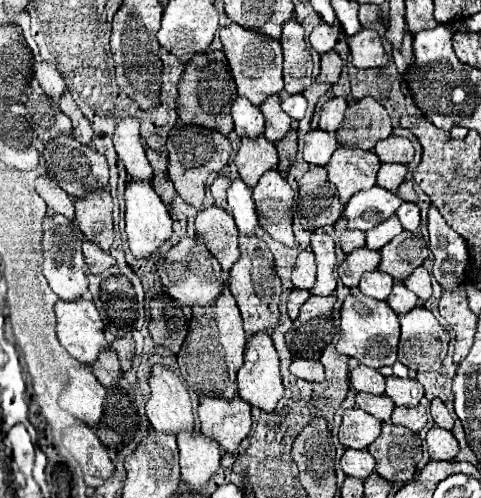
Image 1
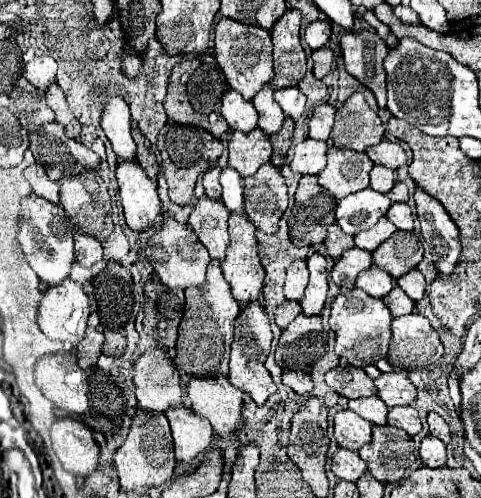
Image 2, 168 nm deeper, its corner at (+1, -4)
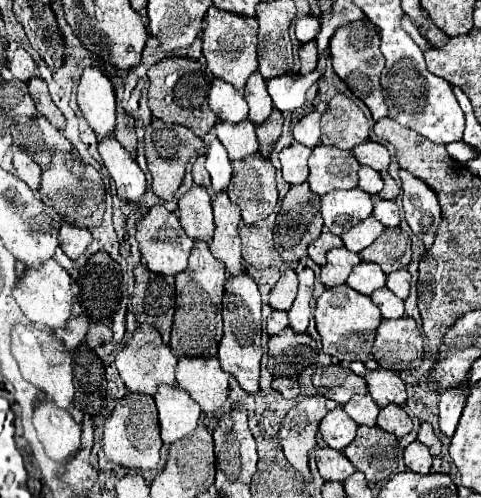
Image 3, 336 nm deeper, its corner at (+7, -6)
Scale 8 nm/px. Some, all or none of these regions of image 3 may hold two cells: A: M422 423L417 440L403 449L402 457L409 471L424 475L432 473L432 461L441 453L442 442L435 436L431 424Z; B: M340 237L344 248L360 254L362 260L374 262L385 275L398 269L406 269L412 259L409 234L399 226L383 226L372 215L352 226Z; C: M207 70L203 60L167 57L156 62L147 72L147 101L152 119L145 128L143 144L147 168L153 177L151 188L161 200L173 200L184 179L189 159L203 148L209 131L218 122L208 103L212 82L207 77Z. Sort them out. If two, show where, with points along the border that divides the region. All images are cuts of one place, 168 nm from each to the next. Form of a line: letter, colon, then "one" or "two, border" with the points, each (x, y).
A: two, border (417, 441), (423, 444), (433, 457)
B: two, border (386, 227), (373, 241), (359, 253)
C: two, border (152, 117), (157, 117), (165, 122), (184, 125), (197, 136), (204, 139)

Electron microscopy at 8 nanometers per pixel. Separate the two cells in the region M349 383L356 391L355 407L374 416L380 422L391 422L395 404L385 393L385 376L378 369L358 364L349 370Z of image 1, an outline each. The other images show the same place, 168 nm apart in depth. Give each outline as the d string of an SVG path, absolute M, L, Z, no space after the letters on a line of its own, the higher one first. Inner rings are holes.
M358 364L356 368L349 370L349 383L356 393L370 393L382 395L385 393L385 376L378 369L369 368Z
M356 393L355 407L361 408L363 412L374 416L380 422L391 422L391 414L395 404L386 393L382 395L374 395L370 393Z

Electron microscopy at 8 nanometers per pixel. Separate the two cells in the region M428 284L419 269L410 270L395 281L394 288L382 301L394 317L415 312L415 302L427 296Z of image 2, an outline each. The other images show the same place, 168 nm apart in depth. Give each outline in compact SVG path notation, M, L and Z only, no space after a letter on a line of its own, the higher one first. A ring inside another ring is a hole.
M419 269L410 270L405 276L398 278L395 284L414 302L427 296L428 284Z
M394 285L391 292L382 299L385 306L391 311L391 315L394 317L405 316L415 312L415 302L411 298L407 297L407 294Z

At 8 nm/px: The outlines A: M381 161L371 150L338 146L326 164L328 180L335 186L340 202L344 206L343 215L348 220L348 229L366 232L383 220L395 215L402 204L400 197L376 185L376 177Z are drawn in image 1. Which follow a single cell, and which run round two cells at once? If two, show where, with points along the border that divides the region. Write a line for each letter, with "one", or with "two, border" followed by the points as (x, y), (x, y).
A: two, border (375, 185), (358, 191), (343, 205)

